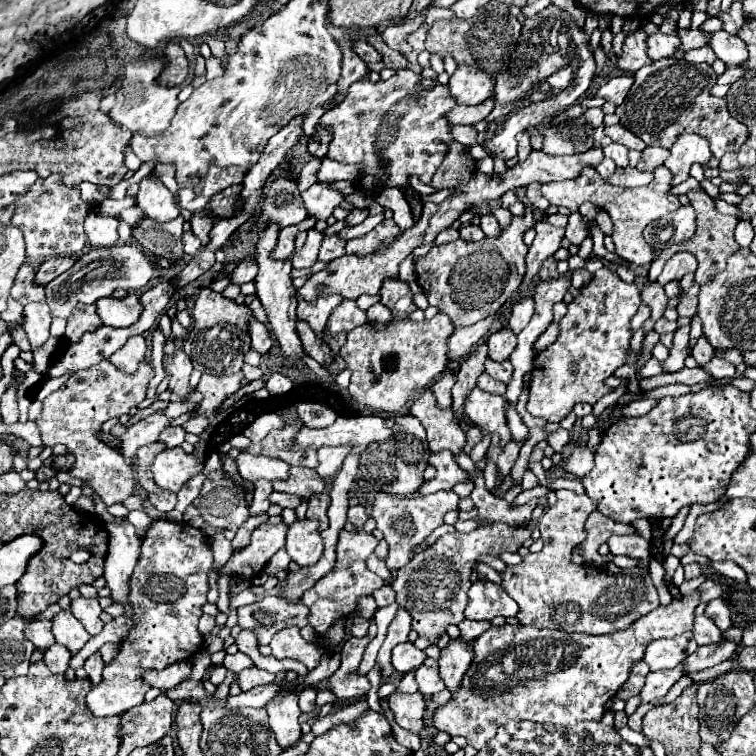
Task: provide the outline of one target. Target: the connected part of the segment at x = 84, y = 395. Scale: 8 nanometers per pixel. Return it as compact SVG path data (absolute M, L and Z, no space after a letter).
M102 360L88 370L78 370L70 374L62 388L52 392L44 400L42 416L36 420L46 446L64 444L68 446L68 452L76 458L68 474L72 478L80 478L84 486L92 488L106 506L124 502L128 496L134 494L136 472L126 464L124 456L118 450L110 448L98 438L100 428L106 420L120 418L122 414L128 414L130 408L138 406L146 398L146 386L152 376L154 370L146 360L142 360L134 376L126 376L126 372L118 372L118 368L110 364L110 360Z

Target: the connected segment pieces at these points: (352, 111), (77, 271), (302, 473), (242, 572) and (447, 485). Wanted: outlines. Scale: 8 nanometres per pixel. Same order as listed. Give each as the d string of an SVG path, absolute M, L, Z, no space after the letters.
M408 68L398 70L390 80L380 80L376 84L368 78L360 80L350 86L350 94L338 106L324 112L320 118L320 124L326 124L332 132L326 156L344 164L362 164L362 170L358 172L358 186L366 194L390 186L408 188L412 176L420 178L424 184L430 184L438 164L442 164L450 144L454 142L452 124L446 120L446 112L450 112L454 104L458 102L452 98L448 86L442 86L436 80L426 80Z
M138 244L92 248L86 254L82 254L72 268L68 268L64 274L54 278L46 286L46 304L54 318L56 316L68 318L78 304L94 304L98 298L110 296L116 288L124 288L128 292L140 290L150 282L152 272L154 272L154 260L146 256Z
M292 466L288 480L272 482L272 484L274 484L274 490L278 490L278 492L298 494L302 498L310 498L310 496L326 490L326 480L320 478L316 474L316 470L302 468L302 466Z
M264 522L256 526L252 532L252 540L246 548L236 550L230 560L218 568L218 574L226 574L230 578L252 578L256 576L266 562L284 546L288 526L282 524L270 524Z
M440 452L430 456L430 464L438 470L436 478L430 482L424 482L420 486L420 494L432 494L438 490L452 490L458 482L470 482L470 474L462 470L454 460L450 452Z

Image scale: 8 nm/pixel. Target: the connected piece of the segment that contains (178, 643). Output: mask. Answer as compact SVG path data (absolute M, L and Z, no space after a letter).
M154 520L142 540L142 554L134 568L130 580L130 604L134 608L134 628L128 638L120 644L118 656L104 666L102 682L92 686L86 696L86 704L94 716L120 716L122 712L144 702L144 692L138 692L138 684L142 682L142 670L156 668L162 670L168 664L186 660L202 650L204 638L198 636L198 620L202 616L202 606L206 604L206 594L210 590L208 574L214 566L214 550L210 546L204 530L190 526L188 522L170 522L170 520Z

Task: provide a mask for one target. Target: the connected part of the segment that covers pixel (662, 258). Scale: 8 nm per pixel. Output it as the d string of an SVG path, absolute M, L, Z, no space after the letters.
M688 192L688 198L690 198L690 204L692 208L696 210L696 234L692 240L684 242L684 244L678 244L678 246L672 246L672 248L666 248L652 264L650 264L650 272L648 272L648 280L650 282L656 282L656 278L660 276L662 272L662 266L666 264L666 260L674 254L674 252L690 252L696 256L698 260L698 270L696 270L696 284L702 286L702 284L708 284L710 282L710 276L716 276L718 272L722 272L722 268L726 268L726 260L740 250L740 246L736 244L734 240L734 228L738 224L738 218L736 216L724 216L724 214L718 214L716 208L714 208L714 202L712 198L706 194L706 192Z

